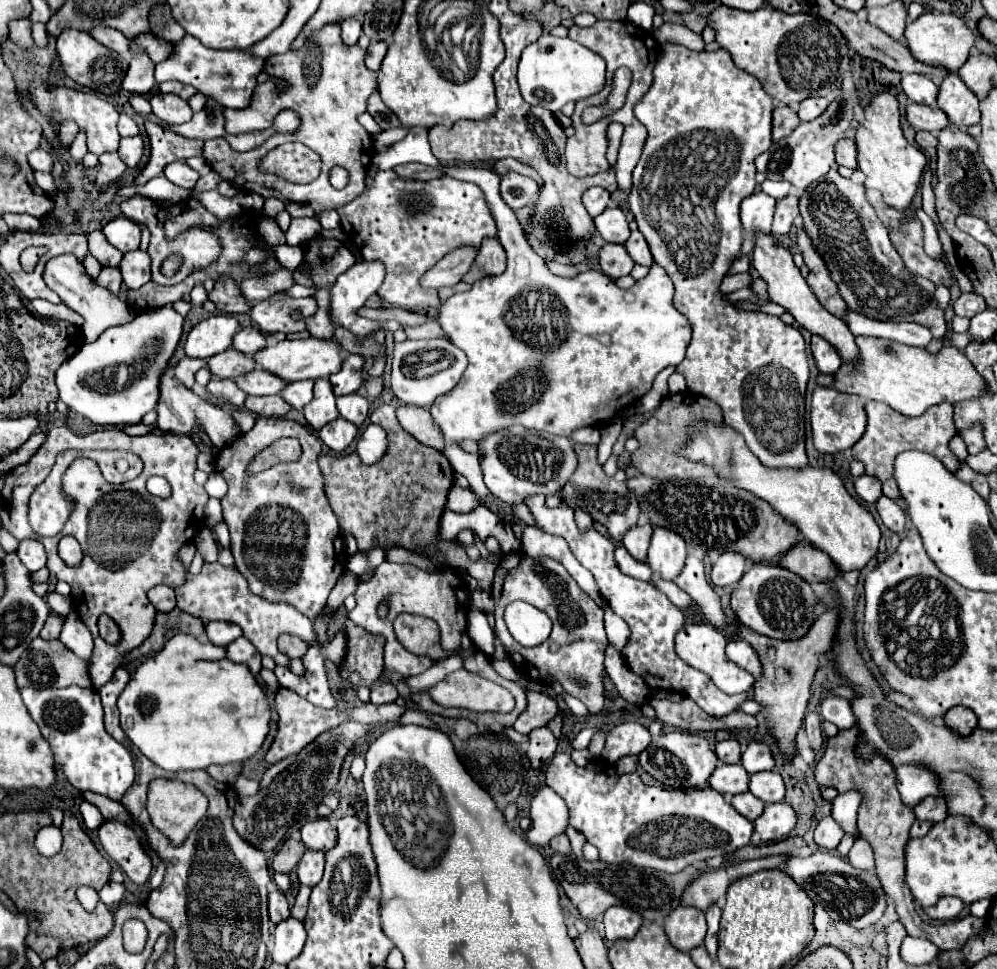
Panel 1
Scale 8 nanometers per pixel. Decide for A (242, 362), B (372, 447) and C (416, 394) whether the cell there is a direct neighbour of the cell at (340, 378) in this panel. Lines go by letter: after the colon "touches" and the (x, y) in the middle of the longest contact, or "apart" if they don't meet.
A: apart
B: apart
C: apart

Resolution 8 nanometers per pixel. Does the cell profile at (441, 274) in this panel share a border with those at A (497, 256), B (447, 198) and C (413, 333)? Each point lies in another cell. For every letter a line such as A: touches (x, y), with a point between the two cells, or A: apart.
A: touches (471, 264)
B: touches (438, 261)
C: apart

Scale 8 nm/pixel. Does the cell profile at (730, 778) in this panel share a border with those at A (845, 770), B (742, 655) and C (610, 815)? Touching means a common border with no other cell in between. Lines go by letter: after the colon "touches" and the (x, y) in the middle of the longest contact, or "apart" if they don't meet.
A: apart
B: apart
C: touches (716, 789)

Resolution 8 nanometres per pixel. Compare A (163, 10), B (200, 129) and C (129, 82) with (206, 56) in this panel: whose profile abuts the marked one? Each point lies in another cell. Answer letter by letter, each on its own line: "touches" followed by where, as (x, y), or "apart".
A: touches (180, 41)
B: touches (217, 100)
C: touches (153, 74)

